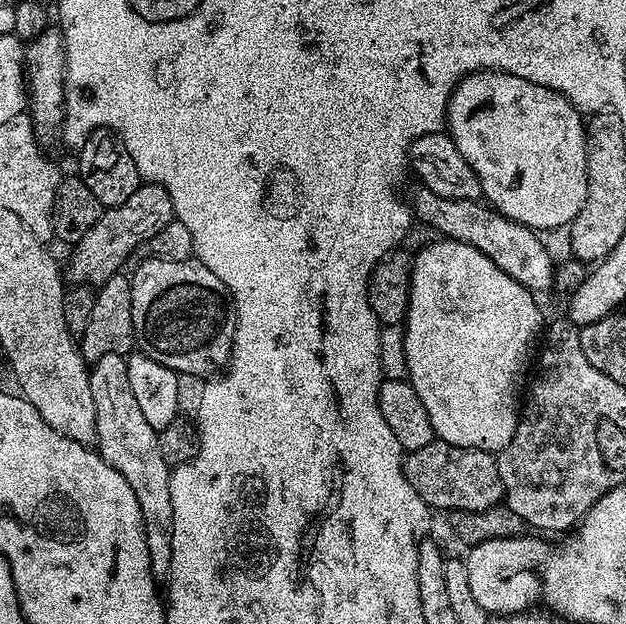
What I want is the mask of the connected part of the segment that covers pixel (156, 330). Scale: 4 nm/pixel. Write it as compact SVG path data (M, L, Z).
M194 258L180 262L149 260L133 269L130 285L134 338L145 356L156 358L160 366L168 366L183 377L210 378L229 365L234 345L234 324L238 321L238 316L234 313L234 299L231 298L230 291L224 286L224 282L220 282L220 278L216 278L216 274L212 274L212 270L208 270L208 266L198 263Z

